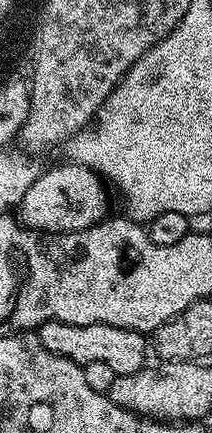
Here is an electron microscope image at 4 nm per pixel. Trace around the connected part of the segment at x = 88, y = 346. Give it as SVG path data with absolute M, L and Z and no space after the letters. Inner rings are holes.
M48 321L35 330L37 338L55 355L63 355L67 359L74 361L76 365L84 367L87 363L107 363L111 371L115 371L119 377L138 373L147 365L145 360L145 349L147 353L147 337L144 333L136 333L134 329L124 329L123 327L111 327L110 325L72 325L62 321Z

